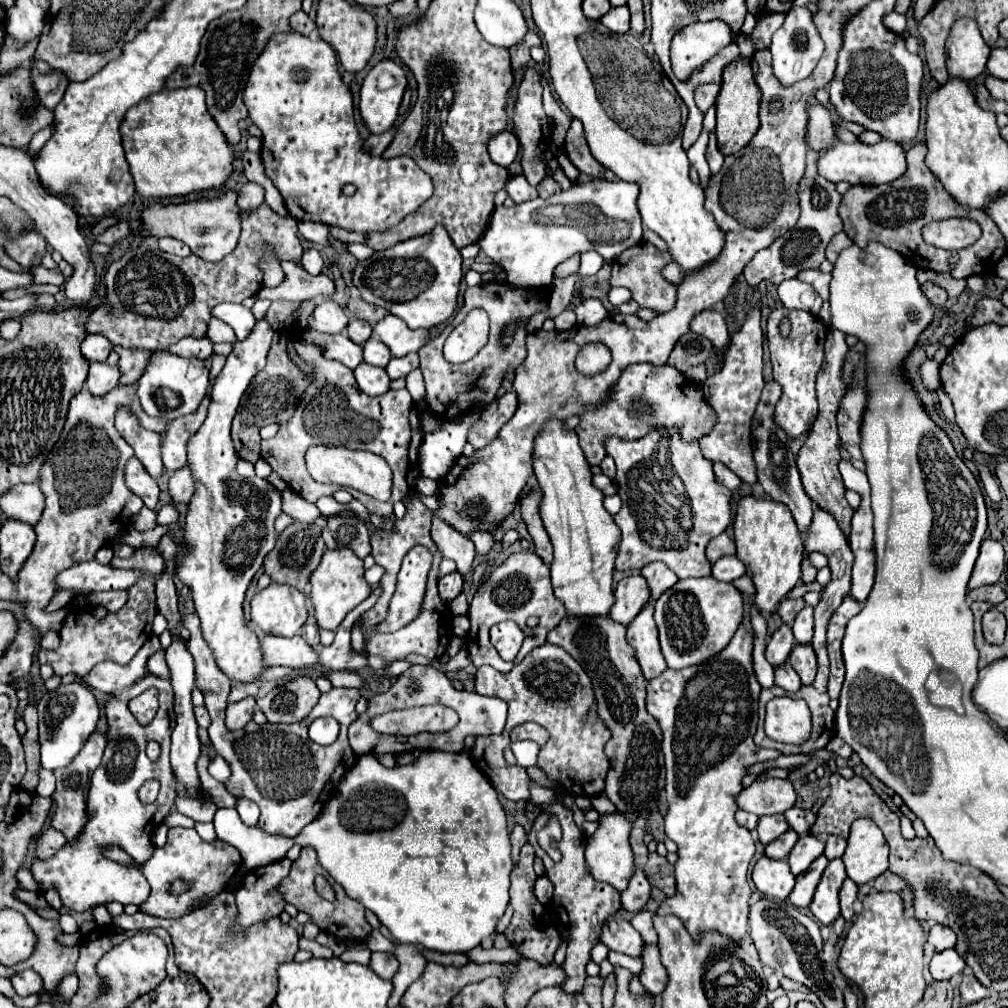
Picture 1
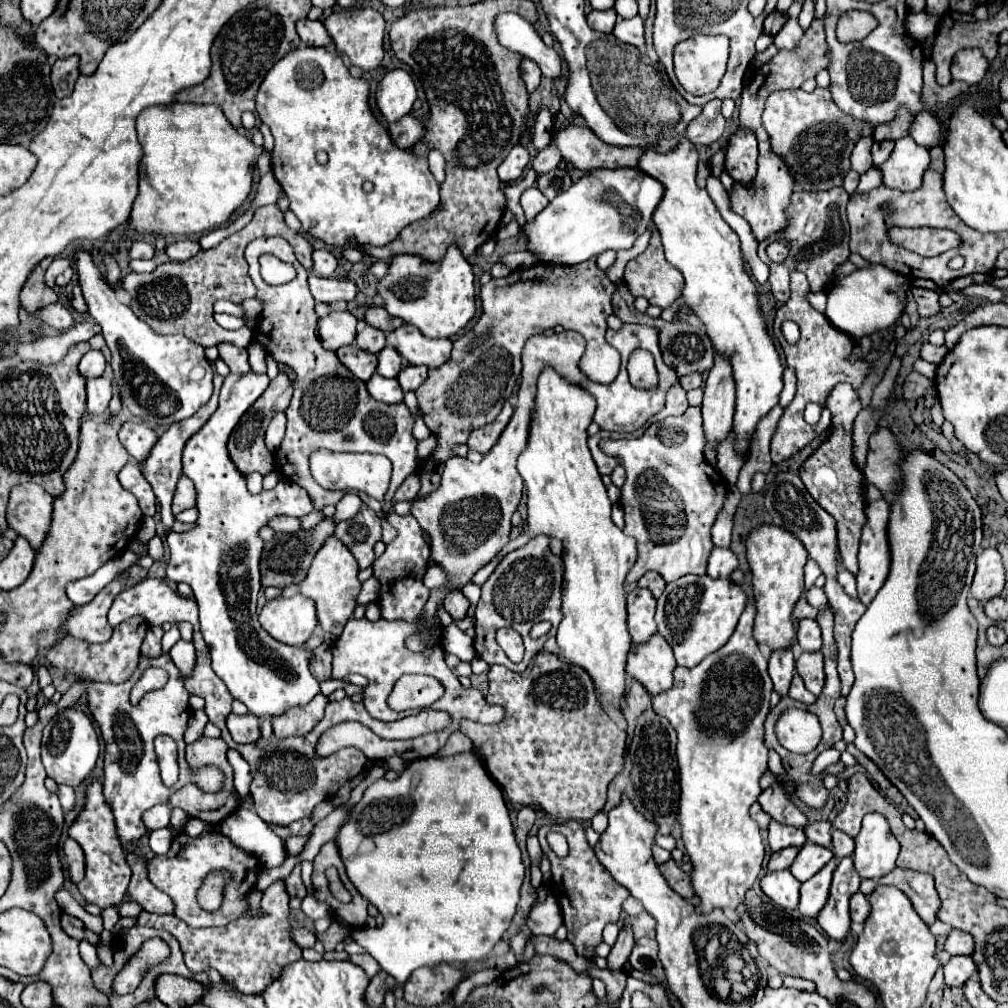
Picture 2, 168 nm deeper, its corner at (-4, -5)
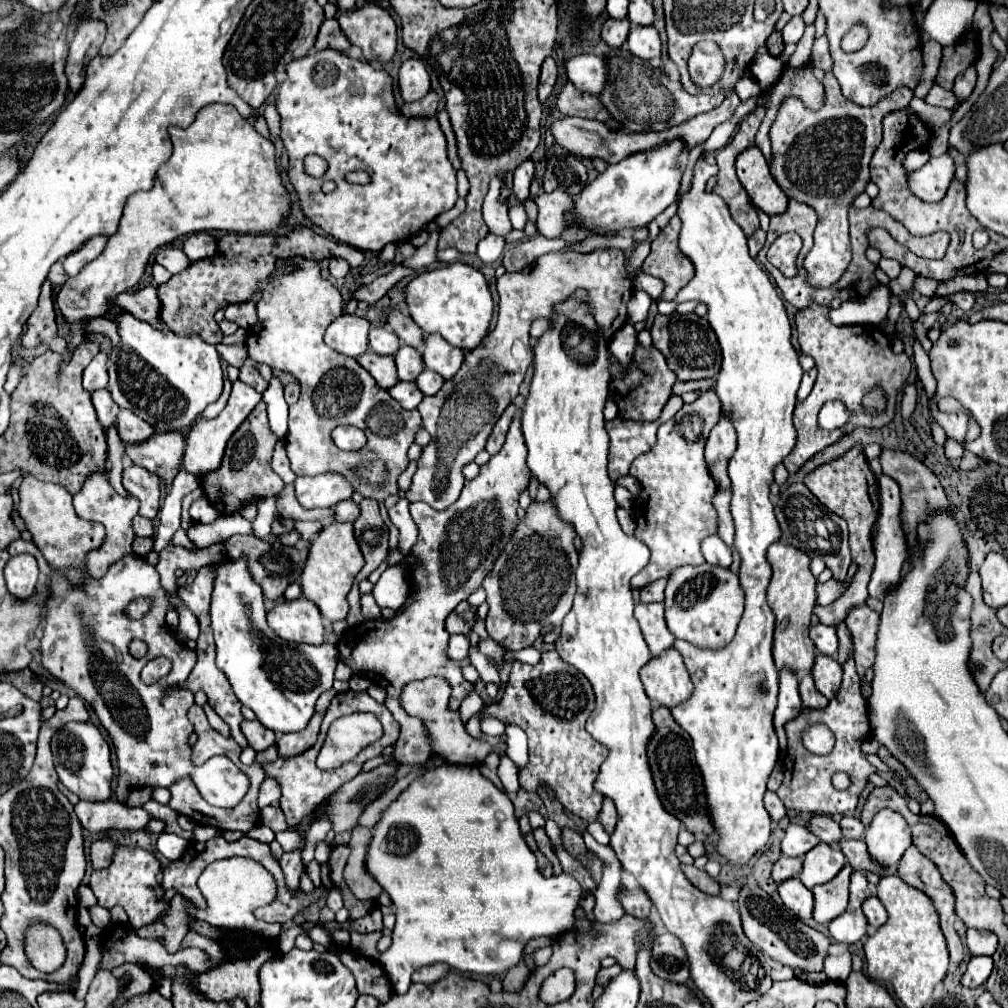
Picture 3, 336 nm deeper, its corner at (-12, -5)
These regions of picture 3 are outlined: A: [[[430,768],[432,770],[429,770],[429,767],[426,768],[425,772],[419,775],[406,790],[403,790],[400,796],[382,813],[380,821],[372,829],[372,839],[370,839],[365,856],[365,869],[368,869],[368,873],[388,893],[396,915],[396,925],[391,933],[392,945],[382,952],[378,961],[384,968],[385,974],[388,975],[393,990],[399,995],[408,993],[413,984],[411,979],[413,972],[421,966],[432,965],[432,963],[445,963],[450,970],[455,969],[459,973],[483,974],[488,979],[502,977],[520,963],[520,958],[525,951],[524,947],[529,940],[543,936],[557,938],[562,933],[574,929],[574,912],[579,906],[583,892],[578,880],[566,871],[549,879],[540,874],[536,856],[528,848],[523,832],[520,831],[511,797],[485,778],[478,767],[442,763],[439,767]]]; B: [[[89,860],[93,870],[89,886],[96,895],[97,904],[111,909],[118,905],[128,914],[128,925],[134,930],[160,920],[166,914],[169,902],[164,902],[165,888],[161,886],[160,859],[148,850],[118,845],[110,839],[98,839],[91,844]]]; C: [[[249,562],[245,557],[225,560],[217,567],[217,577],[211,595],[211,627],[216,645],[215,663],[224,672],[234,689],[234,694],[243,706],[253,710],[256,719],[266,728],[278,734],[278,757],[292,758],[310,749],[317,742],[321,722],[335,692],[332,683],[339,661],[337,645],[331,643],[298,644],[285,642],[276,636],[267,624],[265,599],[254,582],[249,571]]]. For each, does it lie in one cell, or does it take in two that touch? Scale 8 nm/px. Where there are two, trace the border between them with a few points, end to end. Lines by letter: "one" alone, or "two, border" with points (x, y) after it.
A: one
B: two, border (118, 845), (114, 850), (111, 861), (103, 868), (95, 869)
C: two, border (331, 689), (328, 688), (315, 701), (313, 713), (305, 726), (278, 736)

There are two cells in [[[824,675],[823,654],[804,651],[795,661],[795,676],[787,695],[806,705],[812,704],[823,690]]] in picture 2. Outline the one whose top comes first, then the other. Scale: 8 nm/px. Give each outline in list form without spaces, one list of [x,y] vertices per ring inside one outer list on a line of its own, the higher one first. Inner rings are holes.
[[[804,651],[795,661],[795,673],[800,675],[811,694],[819,696],[825,684],[823,654]]]
[[[797,673],[792,677],[790,689],[788,689],[787,695],[790,696],[790,698],[798,700],[806,705],[812,704],[817,700],[817,696],[811,694],[809,690],[806,689],[804,681],[802,681],[802,678]]]

